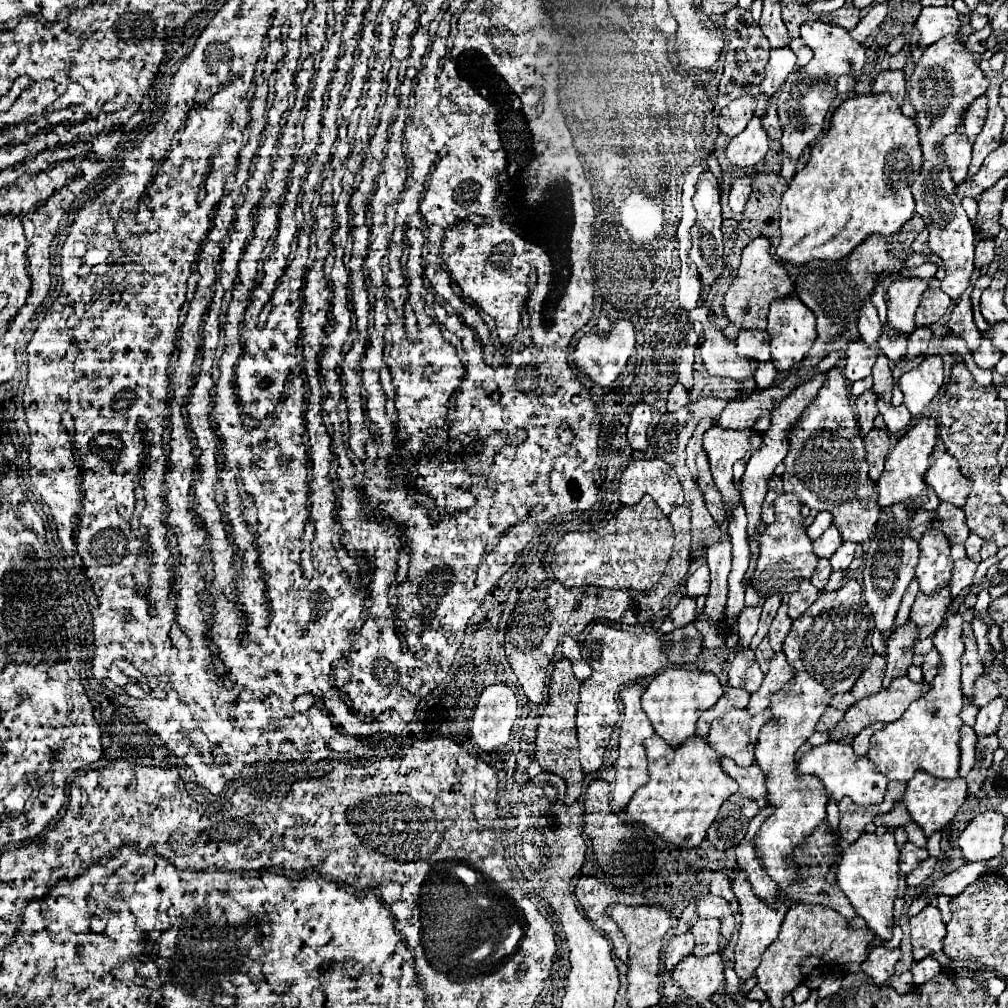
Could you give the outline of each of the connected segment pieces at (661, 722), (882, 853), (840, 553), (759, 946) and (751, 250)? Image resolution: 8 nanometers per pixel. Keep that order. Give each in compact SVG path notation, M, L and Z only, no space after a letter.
M670 667L670 669L658 673L648 683L648 687L642 695L642 709L648 715L648 719L652 721L656 735L660 735L670 747L678 747L694 735L700 713L710 709L722 697L722 693L724 691L714 673Z
M862 833L854 843L842 851L842 861L838 863L836 885L850 899L858 917L862 917L880 939L892 939L892 917L894 899L898 895L898 847L892 833Z
M842 543L836 553L830 557L830 563L832 563L832 569L834 571L842 571L842 569L848 569L848 565L852 563L854 559L854 543Z
M736 875L732 879L732 887L734 887L734 893L738 897L738 903L740 903L740 931L738 931L738 941L736 941L736 947L734 947L734 971L736 975L746 981L750 977L754 977L754 971L756 967L760 965L762 961L762 953L776 941L778 937L778 931L780 931L780 925L782 925L782 919L784 919L784 913L786 913L786 905L780 903L778 909L770 907L768 903L760 901L754 891L750 889L748 881L744 875Z
M756 237L752 239L744 251L742 251L742 261L738 267L738 275L734 277L728 293L726 293L726 307L728 307L728 321L742 331L748 329L766 329L766 315L768 315L768 305L774 299L784 299L792 293L794 283L790 281L786 269L768 253L770 241L766 237Z

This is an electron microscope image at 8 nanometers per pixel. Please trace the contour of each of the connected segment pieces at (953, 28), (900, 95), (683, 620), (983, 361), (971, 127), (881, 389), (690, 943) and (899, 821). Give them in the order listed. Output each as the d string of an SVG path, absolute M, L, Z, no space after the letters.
M924 7L916 29L920 31L920 47L928 47L930 43L946 37L956 35L960 29L960 19L954 7Z
M882 71L872 87L872 93L890 93L892 99L902 105L904 103L904 95L906 95L906 81L904 81L904 73L902 71Z
M684 595L680 599L680 603L674 607L674 611L664 619L660 631L662 633L672 633L674 629L678 629L678 627L682 627L682 625L686 625L694 619L696 619L696 599Z
M984 339L982 345L972 353L972 357L974 357L974 363L976 363L980 369L990 369L990 367L994 367L994 365L1000 361L1002 353L1000 353L988 339Z
M980 95L964 111L964 133L968 135L970 141L976 139L976 135L980 133L980 129L984 125L984 119L986 119L986 103L988 103L988 97L986 95Z
M878 355L874 369L872 369L872 379L874 379L874 391L886 401L890 403L890 395L892 395L892 387L894 387L894 379L892 373L888 369L888 359L884 355Z
M690 931L670 939L670 943L666 947L666 959L664 959L666 969L672 971L680 963L680 959L692 955L692 949L694 949L694 935Z
M898 801L898 803L892 807L892 811L874 817L874 825L884 825L884 827L902 827L908 819L910 819L910 815L908 815L908 811L906 811L906 805L904 805L902 801Z

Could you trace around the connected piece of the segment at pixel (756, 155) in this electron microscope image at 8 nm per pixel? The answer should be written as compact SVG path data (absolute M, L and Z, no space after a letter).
M752 117L746 129L730 141L726 155L730 163L736 167L754 167L758 161L764 159L766 151L768 151L768 135L764 133L760 119Z

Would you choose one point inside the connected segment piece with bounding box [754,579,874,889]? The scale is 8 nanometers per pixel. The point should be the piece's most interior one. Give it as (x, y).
(828, 646)

